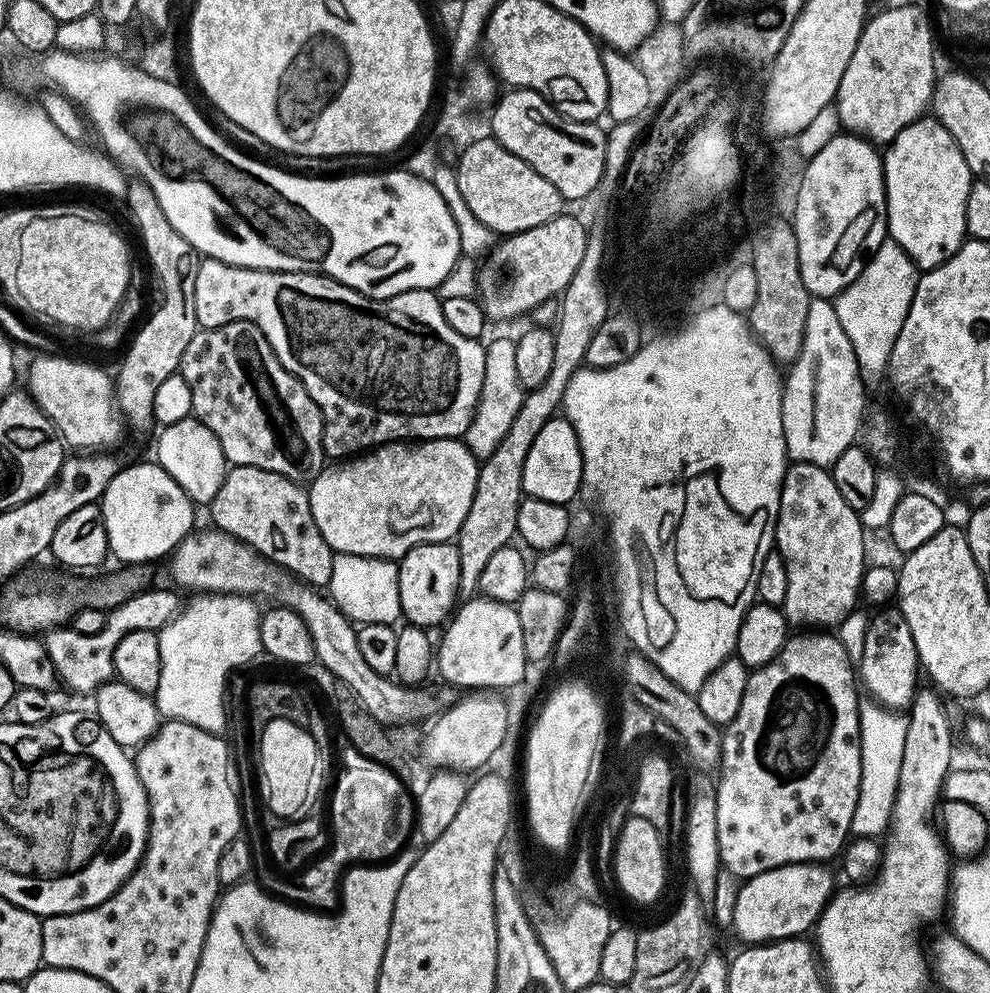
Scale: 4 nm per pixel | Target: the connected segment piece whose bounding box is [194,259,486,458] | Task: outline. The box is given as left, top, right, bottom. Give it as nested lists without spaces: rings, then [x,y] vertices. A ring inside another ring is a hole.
[[[205,259],[200,265],[200,269],[197,272],[196,282],[194,282],[194,310],[195,317],[200,328],[217,328],[223,324],[229,324],[230,322],[249,320],[251,324],[256,324],[258,330],[262,330],[262,334],[266,338],[266,342],[270,342],[270,346],[274,350],[274,354],[278,358],[278,362],[282,362],[282,366],[290,374],[297,376],[304,384],[304,389],[310,394],[312,401],[318,406],[318,410],[322,414],[324,419],[324,454],[328,458],[352,458],[357,454],[363,453],[365,450],[371,450],[382,444],[390,444],[393,442],[419,442],[421,440],[454,440],[463,437],[464,432],[470,426],[472,416],[476,413],[476,404],[480,400],[482,394],[482,382],[484,381],[484,375],[486,374],[486,358],[484,357],[485,345],[481,343],[479,339],[471,340],[466,338],[462,334],[458,334],[458,330],[454,330],[454,326],[450,326],[450,322],[446,322],[446,314],[444,313],[444,305],[435,291],[427,288],[415,288],[409,292],[400,292],[397,296],[391,296],[385,300],[374,300],[371,296],[364,296],[358,290],[348,288],[345,284],[339,284],[336,280],[331,280],[326,275],[317,274],[315,272],[270,272],[262,271],[257,268],[236,268],[233,264],[223,264],[221,260],[209,260]]]

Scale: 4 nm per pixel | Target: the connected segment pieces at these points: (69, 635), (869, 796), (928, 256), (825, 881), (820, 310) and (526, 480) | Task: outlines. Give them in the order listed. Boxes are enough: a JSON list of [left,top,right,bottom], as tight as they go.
[[42,590,180,693],[853,702,907,838],[882,118,974,270],[732,863,834,946],[782,298,866,468],[522,418,584,505]]

